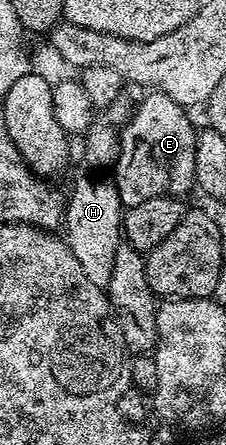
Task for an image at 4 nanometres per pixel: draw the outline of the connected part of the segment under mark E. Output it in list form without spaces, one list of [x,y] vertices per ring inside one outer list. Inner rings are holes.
[[[156,91],[145,95],[141,106],[133,113],[133,118],[126,123],[125,129],[119,133],[119,148],[115,162],[117,177],[115,184],[121,197],[122,206],[128,207],[147,203],[147,199],[156,197],[181,197],[195,185],[195,147],[197,146],[198,130],[193,129],[193,121],[188,117],[186,106],[175,103],[167,95]]]

